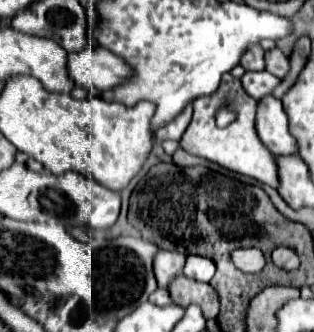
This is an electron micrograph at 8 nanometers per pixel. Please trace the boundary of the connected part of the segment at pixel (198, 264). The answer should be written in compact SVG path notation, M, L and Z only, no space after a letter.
M188 255L184 265L184 275L202 283L208 283L214 277L214 271L216 271L214 261L206 257L198 257L198 255Z

